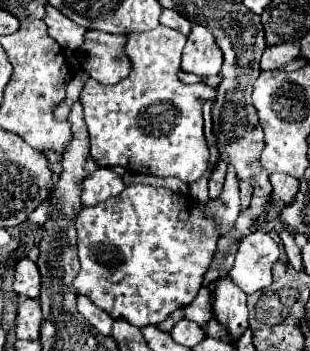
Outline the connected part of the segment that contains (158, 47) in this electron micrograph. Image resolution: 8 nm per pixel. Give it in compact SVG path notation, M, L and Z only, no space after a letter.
M159 25L145 33L131 33L125 51L133 63L129 77L117 85L103 85L89 79L81 91L79 101L85 109L85 123L91 139L91 157L101 165L121 165L137 173L155 177L177 177L185 183L201 179L209 169L209 147L203 135L203 105L215 101L215 89L209 85L185 85L179 81L179 55L187 43L187 37L165 25Z

